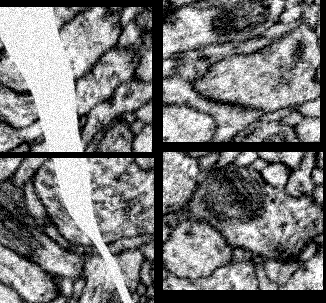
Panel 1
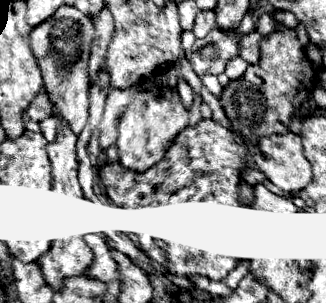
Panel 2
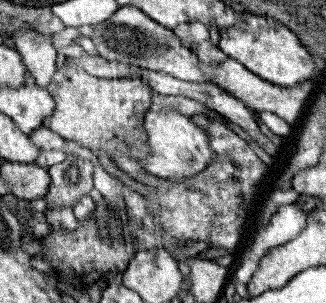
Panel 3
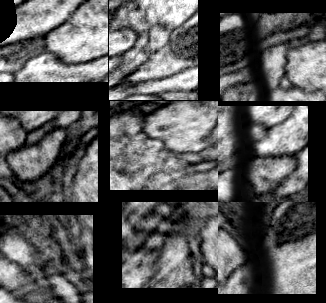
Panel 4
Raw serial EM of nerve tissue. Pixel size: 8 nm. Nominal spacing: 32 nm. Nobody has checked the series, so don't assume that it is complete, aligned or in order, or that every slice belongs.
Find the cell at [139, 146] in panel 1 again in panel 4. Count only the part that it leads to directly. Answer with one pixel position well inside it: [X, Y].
[184, 122]

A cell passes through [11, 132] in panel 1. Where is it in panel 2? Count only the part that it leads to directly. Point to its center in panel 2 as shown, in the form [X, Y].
[103, 268]

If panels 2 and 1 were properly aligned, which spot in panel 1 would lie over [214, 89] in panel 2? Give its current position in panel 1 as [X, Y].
[238, 160]

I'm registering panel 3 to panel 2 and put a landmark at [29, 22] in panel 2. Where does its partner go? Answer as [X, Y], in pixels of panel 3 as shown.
[114, 1]

